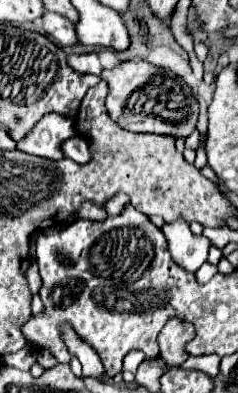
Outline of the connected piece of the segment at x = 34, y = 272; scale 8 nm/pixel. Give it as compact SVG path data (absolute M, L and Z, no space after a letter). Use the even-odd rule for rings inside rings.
M33 261L31 263L31 269L29 269L29 273L27 273L27 281L29 281L29 287L31 287L31 293L39 293L39 289L41 289L41 275L39 275L39 269L37 269L37 263Z

